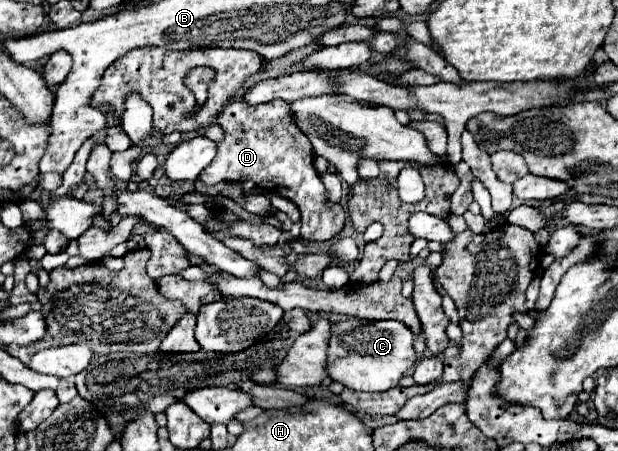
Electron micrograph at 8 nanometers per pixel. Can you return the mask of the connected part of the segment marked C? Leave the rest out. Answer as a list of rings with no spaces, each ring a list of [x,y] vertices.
[[[343,318],[333,324],[327,350],[327,372],[333,380],[361,392],[385,392],[395,388],[405,372],[417,362],[413,332],[397,320]]]

